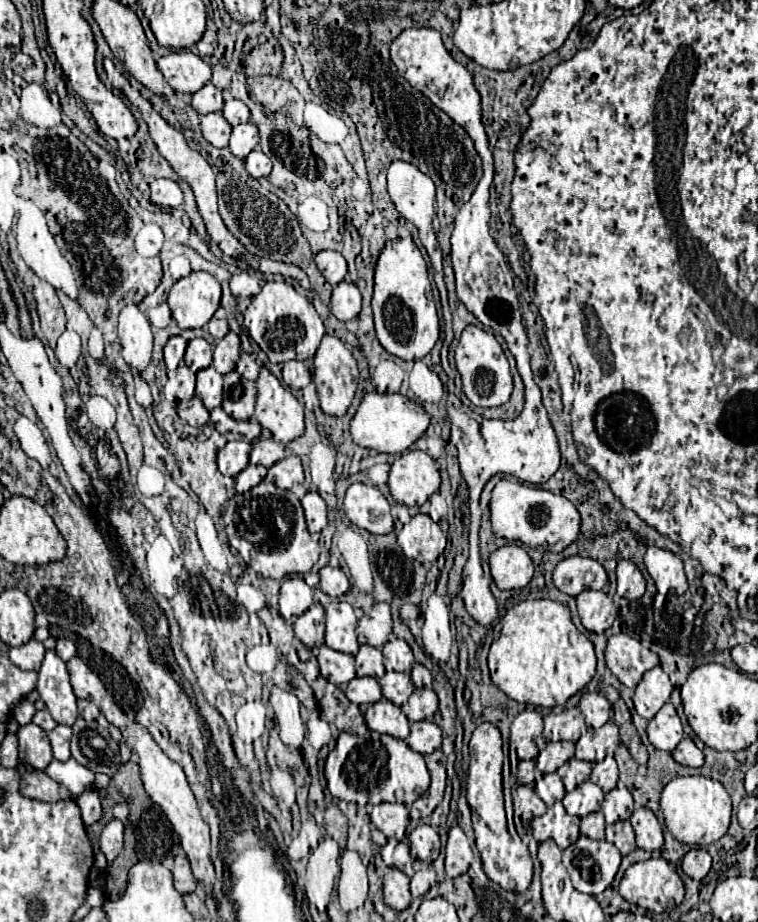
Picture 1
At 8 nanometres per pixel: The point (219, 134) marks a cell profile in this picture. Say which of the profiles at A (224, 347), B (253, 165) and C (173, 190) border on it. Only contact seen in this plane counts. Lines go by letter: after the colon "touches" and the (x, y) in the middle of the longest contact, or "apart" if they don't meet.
A: apart
B: apart
C: apart

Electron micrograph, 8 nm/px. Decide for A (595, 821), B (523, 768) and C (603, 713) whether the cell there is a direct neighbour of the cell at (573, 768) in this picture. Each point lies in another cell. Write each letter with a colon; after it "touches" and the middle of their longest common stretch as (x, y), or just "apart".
A: apart
B: apart
C: apart

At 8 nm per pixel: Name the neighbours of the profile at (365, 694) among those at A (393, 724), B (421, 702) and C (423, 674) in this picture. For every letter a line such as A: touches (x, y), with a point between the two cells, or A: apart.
A: touches (374, 702)
B: apart
C: apart

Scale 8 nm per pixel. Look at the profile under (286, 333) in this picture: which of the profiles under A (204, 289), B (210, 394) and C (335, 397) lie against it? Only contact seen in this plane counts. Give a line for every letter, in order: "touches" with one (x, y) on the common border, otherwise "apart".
A: apart
B: apart
C: touches (318, 346)

